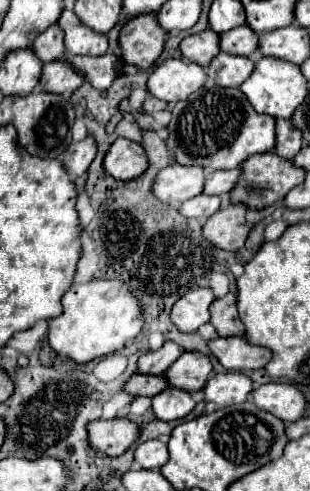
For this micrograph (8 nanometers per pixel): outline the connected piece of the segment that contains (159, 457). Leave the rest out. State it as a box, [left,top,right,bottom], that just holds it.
[135,441,169,471]

